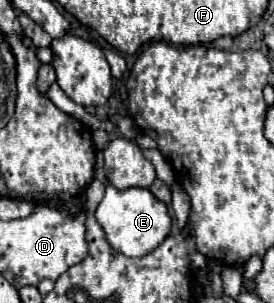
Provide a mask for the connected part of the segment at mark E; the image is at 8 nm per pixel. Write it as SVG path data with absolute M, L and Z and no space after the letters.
M107 185L105 197L99 203L95 217L99 221L99 225L105 229L107 233L107 241L121 253L125 253L127 257L143 257L147 253L151 253L157 245L161 245L167 235L171 233L171 215L169 215L169 207L155 199L155 195L151 195L149 189L143 187L131 187L127 191L117 191L115 187Z

